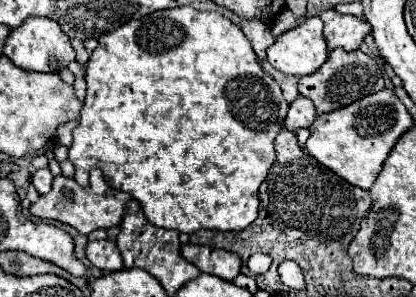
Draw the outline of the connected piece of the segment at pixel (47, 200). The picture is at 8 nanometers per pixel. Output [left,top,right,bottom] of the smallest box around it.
[31,169,131,235]

